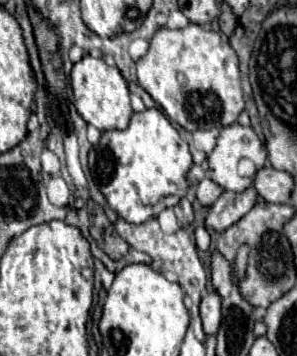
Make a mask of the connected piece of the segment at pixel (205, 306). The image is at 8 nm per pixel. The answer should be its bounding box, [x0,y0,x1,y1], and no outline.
[200,291,220,335]

